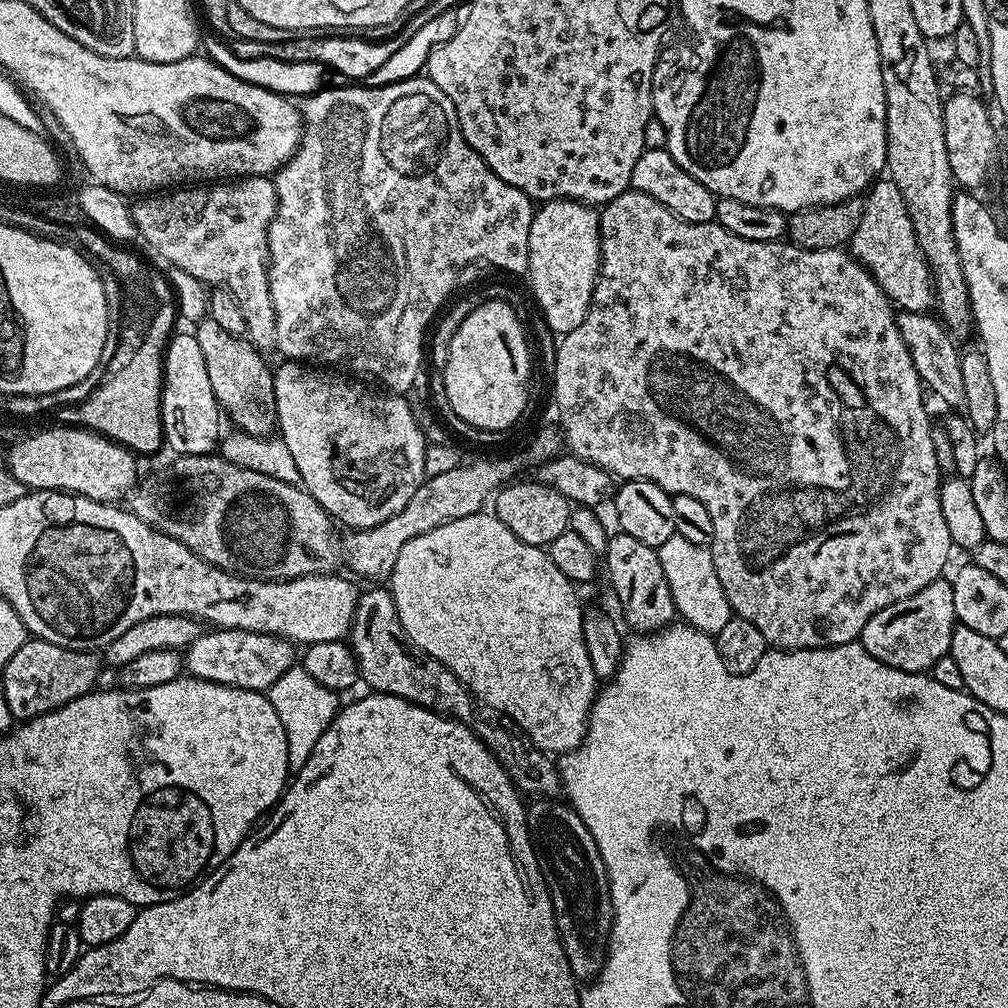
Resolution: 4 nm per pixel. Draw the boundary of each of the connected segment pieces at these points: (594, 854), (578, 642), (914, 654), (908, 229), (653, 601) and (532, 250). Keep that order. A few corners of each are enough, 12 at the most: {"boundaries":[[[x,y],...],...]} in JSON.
{"boundaries":[[[527,805],[550,911],[577,981],[612,933],[608,872],[582,818]],[[475,512],[410,538],[417,652],[549,754],[598,691],[584,604]],[[951,579],[878,610],[858,642],[927,673],[957,625]],[[867,191],[850,251],[899,311],[933,311],[936,285],[906,198]],[[620,530],[602,553],[633,633],[677,619],[660,553]],[[576,200],[533,211],[527,279],[557,334],[592,307],[600,217]]]}

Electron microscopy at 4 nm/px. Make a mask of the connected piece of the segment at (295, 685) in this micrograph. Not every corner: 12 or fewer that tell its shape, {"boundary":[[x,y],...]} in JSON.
{"boundary":[[302,666],[270,686],[288,767],[299,770],[342,707]]}

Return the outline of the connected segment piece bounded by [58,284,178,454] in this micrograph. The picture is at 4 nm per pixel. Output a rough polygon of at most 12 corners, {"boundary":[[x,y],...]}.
{"boundary":[[160,292],[144,348],[104,376],[61,425],[98,432],[136,454],[165,438],[164,349],[178,309]]}

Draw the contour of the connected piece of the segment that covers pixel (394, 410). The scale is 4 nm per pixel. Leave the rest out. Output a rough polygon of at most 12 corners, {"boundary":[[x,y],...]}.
{"boundary":[[284,362],[278,436],[333,521],[378,526],[426,478],[411,403]]}

